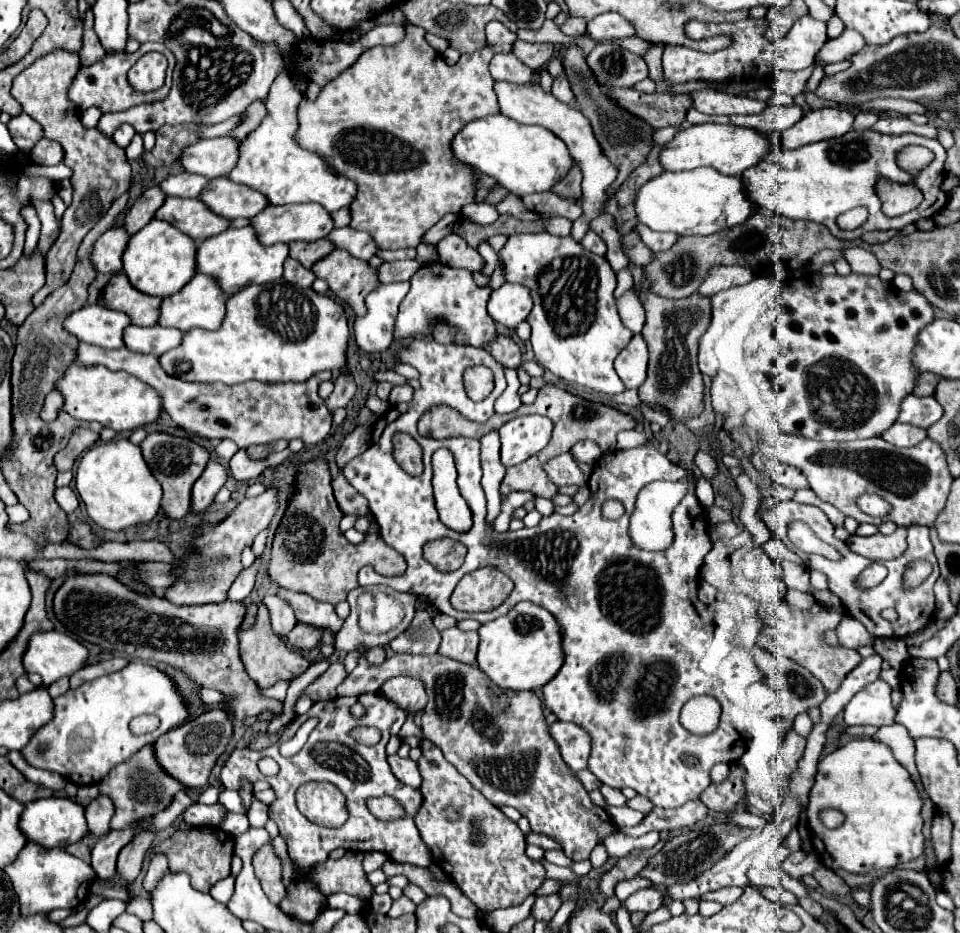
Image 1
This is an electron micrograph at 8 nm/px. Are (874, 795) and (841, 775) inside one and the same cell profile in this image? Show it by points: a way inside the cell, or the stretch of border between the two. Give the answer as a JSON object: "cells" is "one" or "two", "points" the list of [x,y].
{"cells":"one","points":[[857,788]]}

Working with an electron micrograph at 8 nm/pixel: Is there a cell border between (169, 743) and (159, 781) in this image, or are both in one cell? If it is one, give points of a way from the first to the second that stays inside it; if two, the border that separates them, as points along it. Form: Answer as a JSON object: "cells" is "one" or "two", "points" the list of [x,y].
{"cells":"two","points":[[153,745],[153,755],[161,771],[171,776],[171,779],[180,782],[185,788]]}

